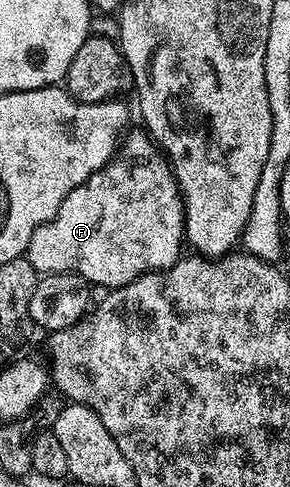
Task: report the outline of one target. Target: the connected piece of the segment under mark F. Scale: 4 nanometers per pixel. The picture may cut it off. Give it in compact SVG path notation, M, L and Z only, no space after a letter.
M129 131L121 138L119 152L95 175L91 175L79 187L63 199L59 211L47 223L43 223L31 235L27 259L39 275L50 273L78 273L90 286L102 285L102 290L118 289L131 283L144 273L156 273L158 269L170 269L182 256L185 241L185 212L177 191L173 169L148 132Z

